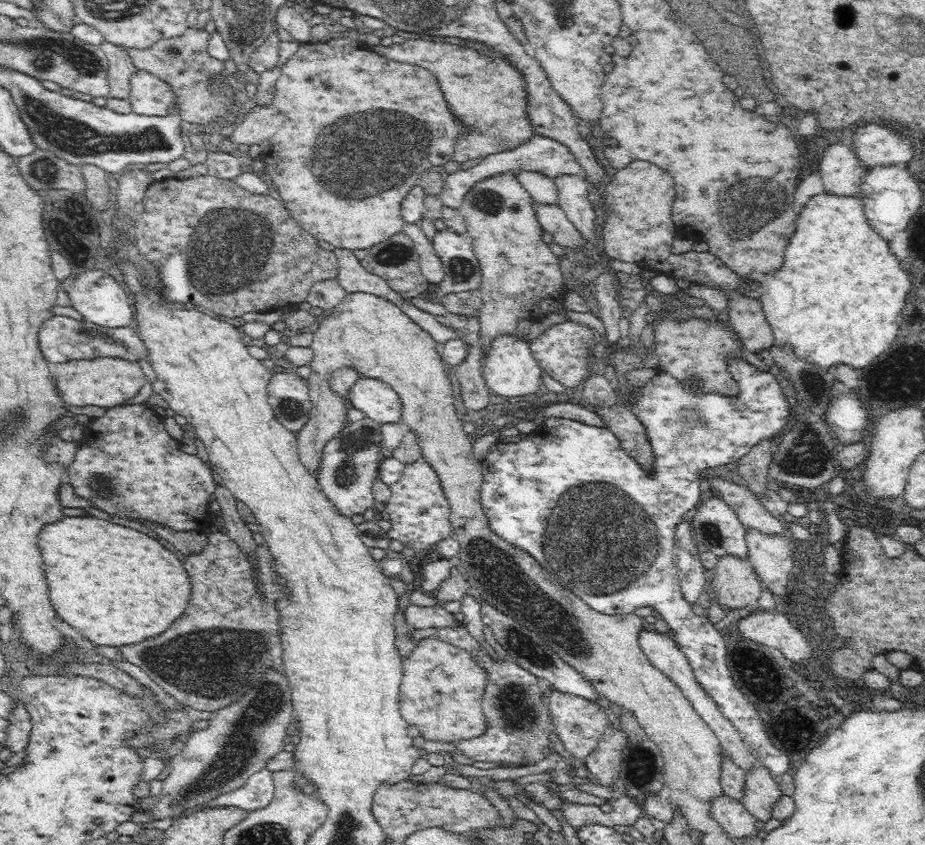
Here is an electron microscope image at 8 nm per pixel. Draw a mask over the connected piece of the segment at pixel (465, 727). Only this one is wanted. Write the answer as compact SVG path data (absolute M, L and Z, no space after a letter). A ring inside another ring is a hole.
M437 636L423 637L402 660L398 712L408 725L420 731L420 737L426 741L455 744L474 739L489 728L480 705L486 692L486 682L488 678L484 668L480 668L464 647Z

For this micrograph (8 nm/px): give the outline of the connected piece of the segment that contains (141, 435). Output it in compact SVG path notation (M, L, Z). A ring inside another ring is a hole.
M124 404L108 408L100 418L86 424L86 444L76 450L74 460L66 472L66 480L76 493L90 498L92 506L120 514L120 516L138 516L138 518L162 521L178 530L201 531L202 524L208 518L206 506L219 485L214 483L214 471L202 459L188 454L180 447L180 441L173 439L166 430L159 414L147 404Z

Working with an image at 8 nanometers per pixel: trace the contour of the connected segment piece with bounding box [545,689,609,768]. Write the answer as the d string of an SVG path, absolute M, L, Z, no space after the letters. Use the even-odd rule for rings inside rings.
M558 689L545 694L545 698L549 724L554 729L554 734L562 742L564 750L572 756L573 759L570 760L574 763L583 761L580 766L584 768L584 760L598 744L602 732L608 728L609 722L606 720L603 704L575 694L560 692Z

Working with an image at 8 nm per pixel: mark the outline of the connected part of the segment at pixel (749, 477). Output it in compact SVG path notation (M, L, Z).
M762 439L735 462L736 471L733 472L737 472L736 479L752 494L762 494L767 490L769 464L775 453L771 439Z

